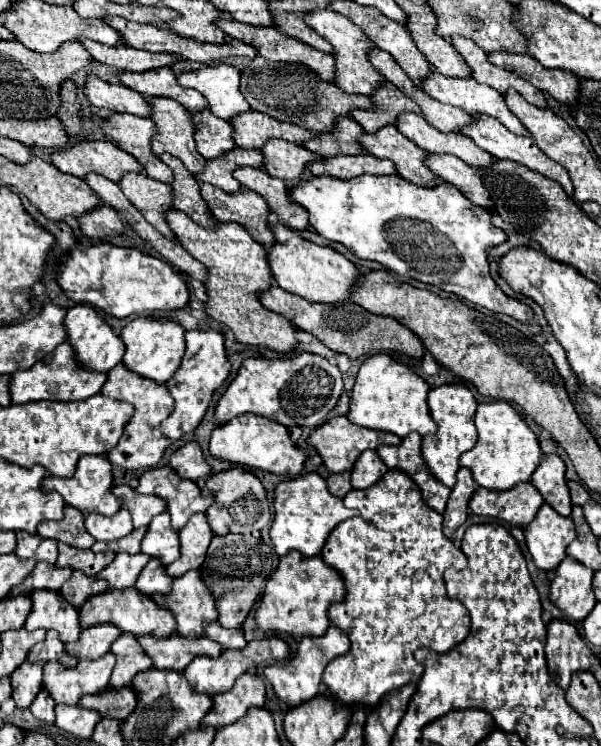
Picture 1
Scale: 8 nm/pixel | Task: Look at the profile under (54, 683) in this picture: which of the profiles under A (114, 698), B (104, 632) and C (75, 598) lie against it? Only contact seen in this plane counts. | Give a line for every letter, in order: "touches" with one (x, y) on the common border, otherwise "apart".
A: touches (91, 695)
B: touches (93, 660)
C: apart

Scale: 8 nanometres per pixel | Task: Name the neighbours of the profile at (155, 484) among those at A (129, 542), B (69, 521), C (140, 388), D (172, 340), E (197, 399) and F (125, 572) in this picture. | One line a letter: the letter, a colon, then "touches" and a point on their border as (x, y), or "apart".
A: apart
B: apart
C: touches (152, 467)
D: apart
E: apart
F: apart

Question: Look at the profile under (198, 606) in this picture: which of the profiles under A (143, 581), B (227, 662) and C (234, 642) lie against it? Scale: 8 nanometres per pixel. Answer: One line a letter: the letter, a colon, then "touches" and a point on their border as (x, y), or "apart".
A: touches (167, 592)
B: apart
C: touches (207, 623)

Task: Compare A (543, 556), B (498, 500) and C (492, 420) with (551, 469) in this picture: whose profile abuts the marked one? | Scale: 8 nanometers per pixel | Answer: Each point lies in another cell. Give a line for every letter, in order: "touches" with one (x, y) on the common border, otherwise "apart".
A: touches (555, 510)
B: touches (538, 491)
C: touches (536, 467)

